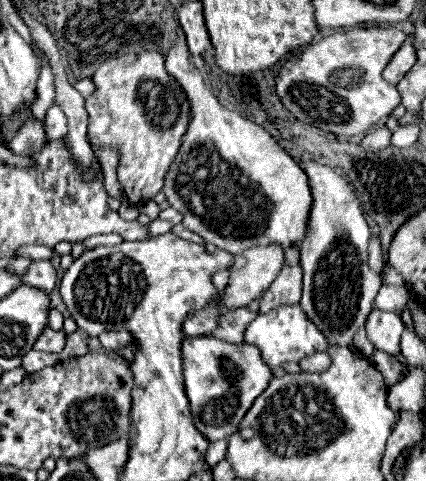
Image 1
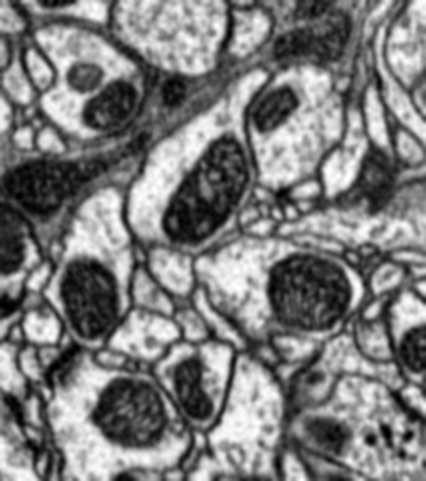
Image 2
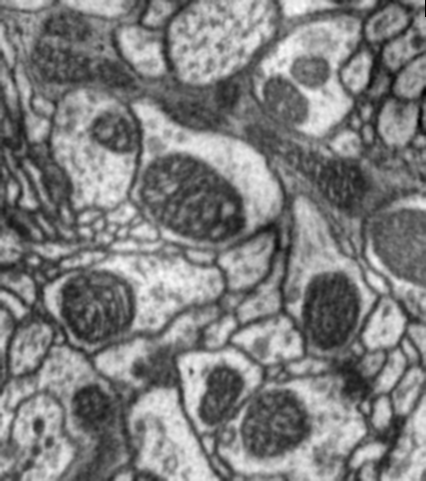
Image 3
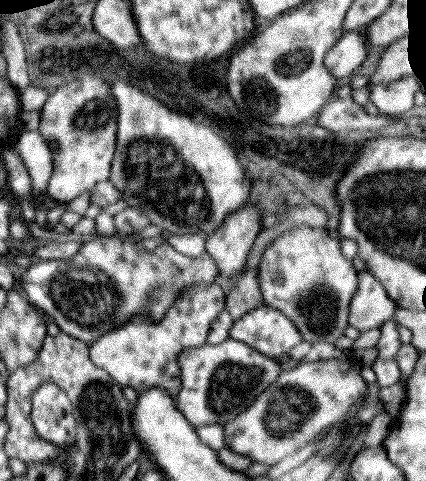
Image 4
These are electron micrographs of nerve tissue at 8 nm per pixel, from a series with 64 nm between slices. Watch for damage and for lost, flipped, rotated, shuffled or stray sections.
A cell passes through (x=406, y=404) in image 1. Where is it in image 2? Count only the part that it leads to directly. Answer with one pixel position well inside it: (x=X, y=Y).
(x=46, y=393)

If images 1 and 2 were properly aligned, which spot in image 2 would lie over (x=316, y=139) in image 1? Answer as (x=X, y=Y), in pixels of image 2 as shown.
(x=111, y=151)

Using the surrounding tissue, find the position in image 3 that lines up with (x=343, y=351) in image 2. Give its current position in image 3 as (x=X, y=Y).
(x=61, y=367)

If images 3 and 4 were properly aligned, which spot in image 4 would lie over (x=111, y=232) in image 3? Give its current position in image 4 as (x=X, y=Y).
(x=95, y=217)

